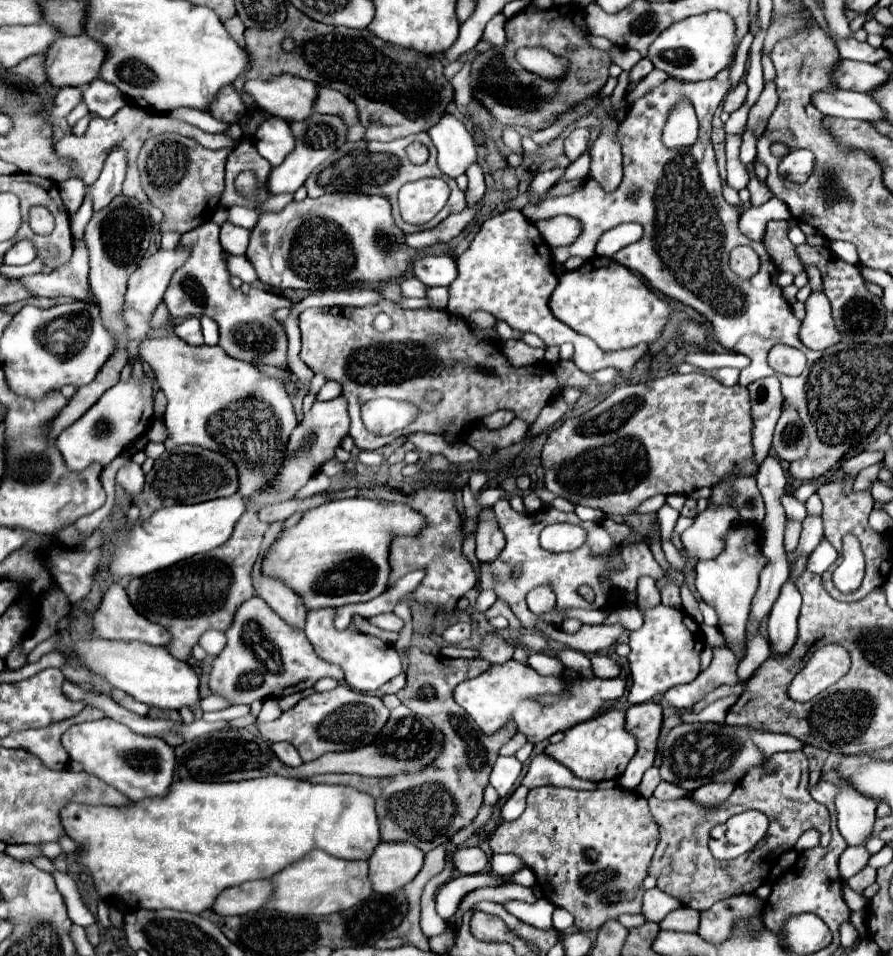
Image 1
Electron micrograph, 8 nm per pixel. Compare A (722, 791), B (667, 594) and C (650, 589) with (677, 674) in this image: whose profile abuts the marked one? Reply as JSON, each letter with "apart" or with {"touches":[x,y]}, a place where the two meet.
{"A":"apart","B":{"touches":[670,606]},"C":{"touches":[651,607]}}

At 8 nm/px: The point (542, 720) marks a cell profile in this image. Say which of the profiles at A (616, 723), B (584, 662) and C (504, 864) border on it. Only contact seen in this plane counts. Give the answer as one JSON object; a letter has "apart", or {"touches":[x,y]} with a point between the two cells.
{"A":{"touches":[585,721]},"B":{"touches":[585,677]},"C":"apart"}

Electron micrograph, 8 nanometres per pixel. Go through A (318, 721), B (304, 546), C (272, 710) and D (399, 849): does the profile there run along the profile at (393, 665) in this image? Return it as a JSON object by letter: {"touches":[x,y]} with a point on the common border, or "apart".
{"A":{"touches":[360,691]},"B":{"touches":[322,608]},"C":"apart","D":"apart"}

